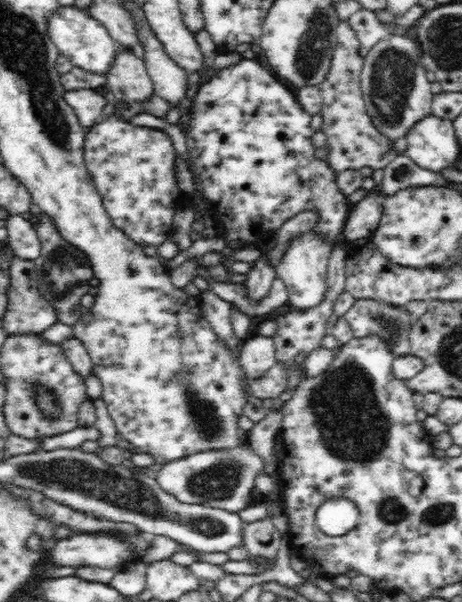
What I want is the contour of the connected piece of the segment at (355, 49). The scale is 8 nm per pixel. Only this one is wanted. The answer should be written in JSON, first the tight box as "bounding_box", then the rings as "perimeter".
{"bounding_box":[317,21,400,174],"perimeter":[[[340,21],[330,72],[326,80],[317,87],[323,97],[323,124],[320,129],[327,136],[324,147],[329,150],[328,160],[335,174],[340,174],[342,170],[359,170],[364,166],[372,170],[385,169],[400,152],[400,147],[396,149],[396,145],[392,145],[392,141],[373,126],[370,115],[367,114],[360,83],[364,68],[364,58],[359,54],[360,46],[360,41],[348,21]]]}

